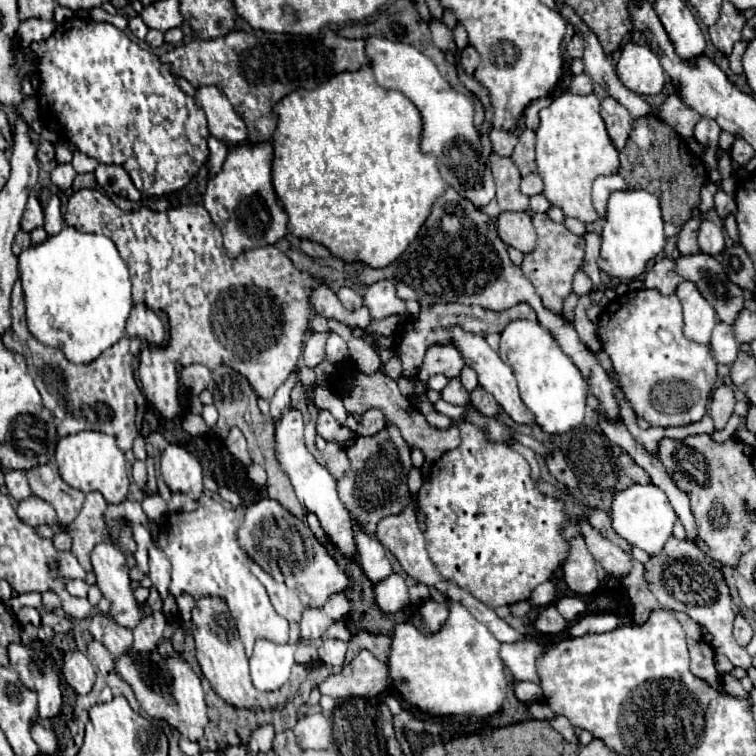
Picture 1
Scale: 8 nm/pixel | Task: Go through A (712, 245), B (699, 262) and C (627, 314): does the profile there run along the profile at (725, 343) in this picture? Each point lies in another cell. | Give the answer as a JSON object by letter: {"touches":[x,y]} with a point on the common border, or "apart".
{"A":"apart","B":{"touches":[725,323]},"C":{"touches":[712,354]}}

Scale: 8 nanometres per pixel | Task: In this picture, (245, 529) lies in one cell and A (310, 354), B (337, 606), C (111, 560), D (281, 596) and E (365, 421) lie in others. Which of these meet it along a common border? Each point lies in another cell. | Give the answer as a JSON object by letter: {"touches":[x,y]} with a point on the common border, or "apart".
{"A":"apart","B":{"touches":[330,596]},"C":"apart","D":{"touches":[293,590]},"E":"apart"}

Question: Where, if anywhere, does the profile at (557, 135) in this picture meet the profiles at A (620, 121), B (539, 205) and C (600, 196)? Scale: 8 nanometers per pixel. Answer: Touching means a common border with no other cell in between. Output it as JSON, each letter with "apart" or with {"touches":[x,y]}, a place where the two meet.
{"A":{"touches":[606,127]},"B":{"touches":[546,199]},"C":{"touches":[591,192]}}

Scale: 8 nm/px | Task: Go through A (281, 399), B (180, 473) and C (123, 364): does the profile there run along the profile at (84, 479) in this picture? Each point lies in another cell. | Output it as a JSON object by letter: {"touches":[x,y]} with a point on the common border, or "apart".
{"A":"apart","B":"apart","C":{"touches":[98,431]}}

